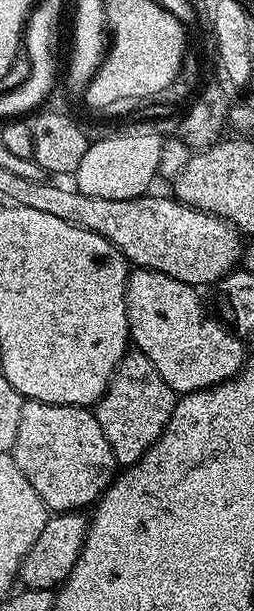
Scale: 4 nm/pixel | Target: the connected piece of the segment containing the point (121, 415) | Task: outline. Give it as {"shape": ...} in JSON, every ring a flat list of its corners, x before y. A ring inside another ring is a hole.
{"shape":[[129,350,110,377,107,389,94,404,94,414,98,425,102,425,102,434,110,441,117,464,121,468,133,467,145,453,164,434,166,425,176,408,177,392,162,381,158,369,142,352]]}

